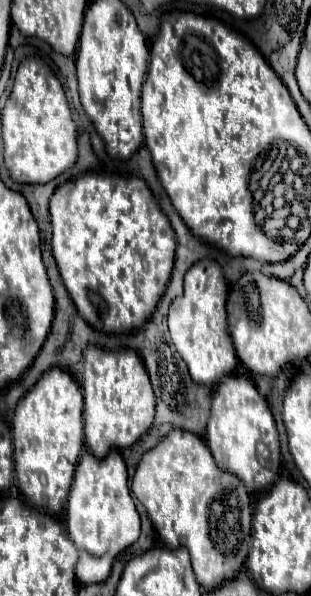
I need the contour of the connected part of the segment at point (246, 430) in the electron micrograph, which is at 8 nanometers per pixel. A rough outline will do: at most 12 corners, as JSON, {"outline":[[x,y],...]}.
{"outline":[[244,376],[212,394],[206,432],[222,470],[266,490],[280,468],[274,416]]}

